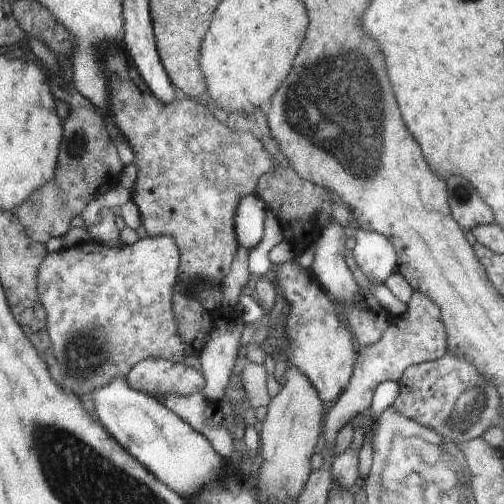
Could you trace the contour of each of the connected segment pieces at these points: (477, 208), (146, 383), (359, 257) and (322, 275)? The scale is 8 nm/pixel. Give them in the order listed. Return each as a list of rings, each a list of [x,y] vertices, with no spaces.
[[[460,175],[445,178],[448,204],[454,220],[465,230],[495,222],[491,208],[478,196],[470,181]]]
[[[159,358],[144,359],[135,364],[125,376],[125,379],[133,389],[152,396],[165,395],[166,393],[190,396],[196,394],[196,392],[202,392],[205,385],[204,377],[194,367]]]
[[[344,228],[346,236],[354,239],[352,254],[362,274],[374,283],[384,284],[396,272],[397,254],[392,243],[374,231],[350,230]]]
[[[333,222],[324,228],[314,242],[316,253],[310,270],[321,286],[334,296],[336,303],[350,305],[361,288],[346,265],[342,238],[344,234],[340,224]]]

